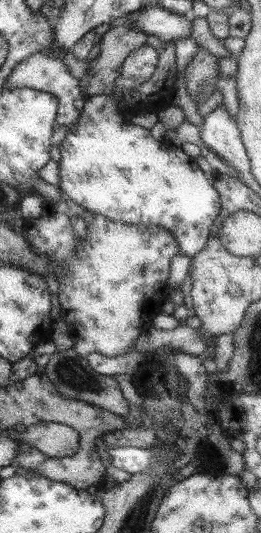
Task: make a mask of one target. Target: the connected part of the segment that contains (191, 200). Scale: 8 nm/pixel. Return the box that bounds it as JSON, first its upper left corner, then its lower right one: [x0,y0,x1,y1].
[58,46,221,258]

